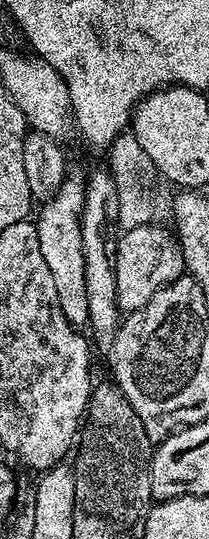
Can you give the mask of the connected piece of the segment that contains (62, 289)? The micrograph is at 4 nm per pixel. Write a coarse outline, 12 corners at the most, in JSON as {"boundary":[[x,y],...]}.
{"boundary":[[69,174],[34,222],[58,305],[88,327],[80,215],[82,174]]}

